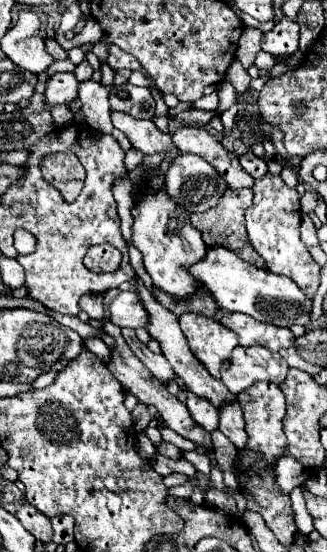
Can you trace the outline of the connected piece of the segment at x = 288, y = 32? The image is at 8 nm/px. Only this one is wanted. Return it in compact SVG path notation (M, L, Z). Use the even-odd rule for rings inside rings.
M281 18L271 32L263 34L261 48L275 56L291 56L299 48L299 24L291 18Z

